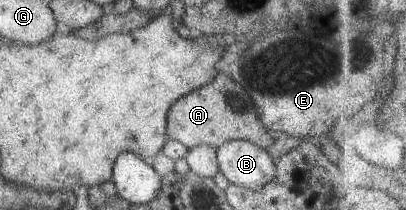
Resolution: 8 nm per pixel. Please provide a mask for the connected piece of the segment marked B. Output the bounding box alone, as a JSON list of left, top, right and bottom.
[217,139,277,190]

